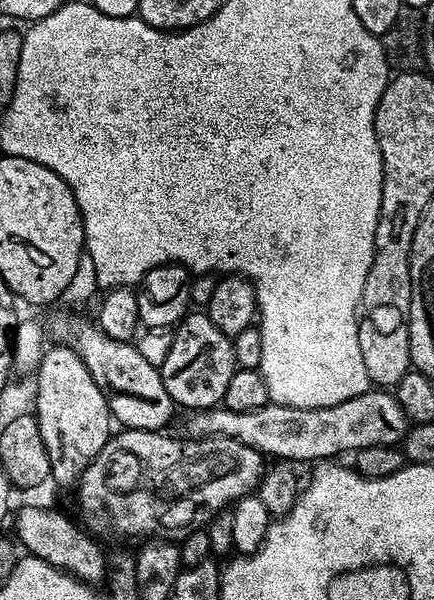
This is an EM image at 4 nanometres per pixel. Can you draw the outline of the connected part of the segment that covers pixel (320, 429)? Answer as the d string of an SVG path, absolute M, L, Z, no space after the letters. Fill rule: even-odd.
M369 389L349 401L318 409L269 401L262 409L250 409L250 413L234 413L221 405L207 411L193 411L187 417L183 434L189 439L221 435L242 441L242 445L250 445L250 449L265 457L292 463L328 461L342 453L355 453L373 445L395 446L403 440L410 426L395 394L384 389Z

